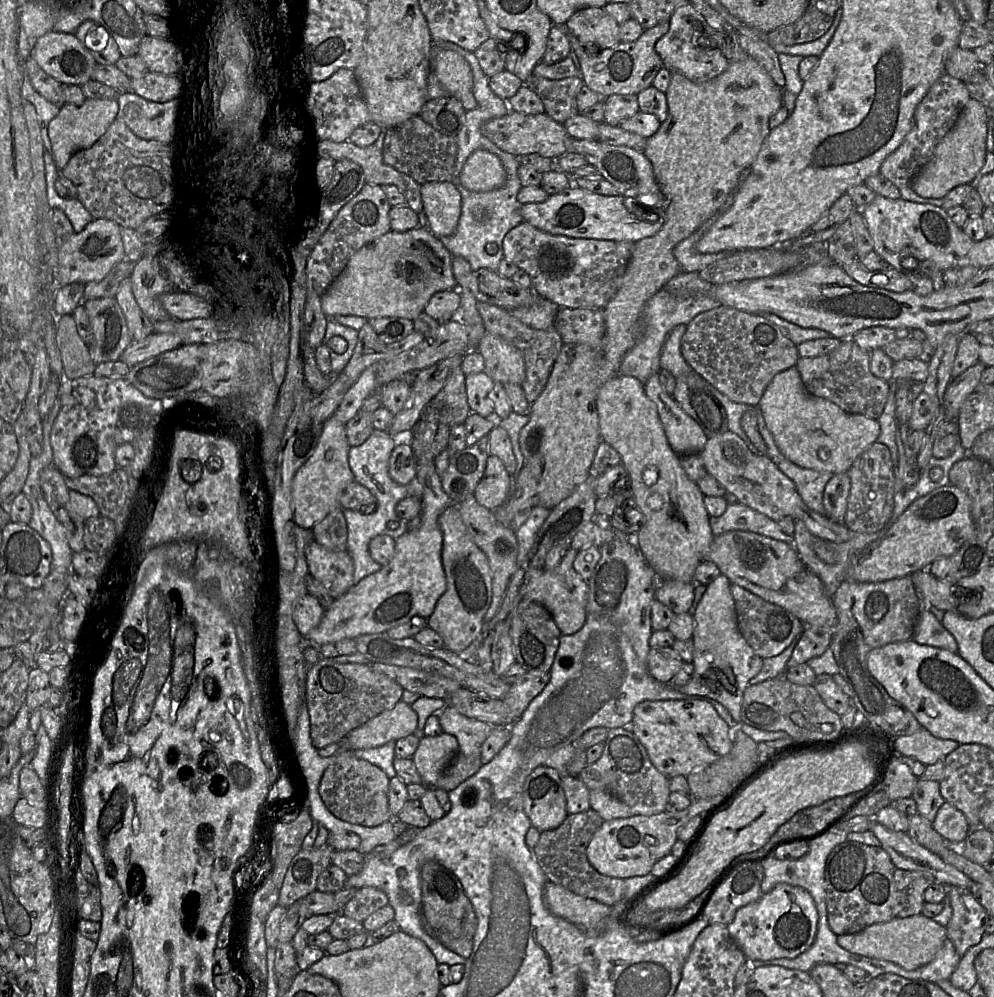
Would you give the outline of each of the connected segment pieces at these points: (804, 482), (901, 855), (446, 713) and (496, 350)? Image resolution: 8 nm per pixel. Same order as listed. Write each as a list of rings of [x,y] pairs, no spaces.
[[[761,415],[758,416],[758,431],[767,447],[766,456],[795,484],[803,502],[816,513],[825,515],[823,492],[827,482],[834,474],[802,468],[788,460],[774,442]]]
[[[875,817],[870,831],[879,839],[880,846],[888,853],[897,868],[930,873],[936,882],[944,885],[969,889],[974,884],[966,874],[916,843],[907,832],[892,831],[876,822]]]
[[[446,706],[438,715],[443,733],[453,735],[458,742],[458,752],[465,755],[480,755],[481,746],[493,726],[468,718],[452,706]]]
[[[486,332],[476,350],[483,356],[484,373],[495,382],[521,386],[526,377],[522,353],[505,339]]]

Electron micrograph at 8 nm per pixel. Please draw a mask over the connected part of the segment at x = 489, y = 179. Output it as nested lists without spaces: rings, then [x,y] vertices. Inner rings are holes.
[[[486,150],[474,151],[466,160],[459,174],[459,182],[473,192],[488,192],[500,188],[507,180],[507,173],[499,157]]]

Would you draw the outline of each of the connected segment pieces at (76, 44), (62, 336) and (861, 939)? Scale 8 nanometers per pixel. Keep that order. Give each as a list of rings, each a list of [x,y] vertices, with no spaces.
[[[55,30],[47,32],[36,41],[31,56],[62,85],[83,85],[91,80],[97,64],[75,34]]]
[[[72,314],[58,317],[57,344],[65,379],[73,380],[93,375],[96,365],[91,359],[89,348],[77,332]]]
[[[918,914],[873,924],[855,934],[839,935],[837,942],[842,948],[851,953],[886,960],[911,971],[933,961],[946,939],[946,927],[923,914]]]

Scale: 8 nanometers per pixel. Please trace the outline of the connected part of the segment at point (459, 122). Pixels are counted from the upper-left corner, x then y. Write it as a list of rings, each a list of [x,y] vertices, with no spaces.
[[[452,95],[429,99],[418,116],[443,135],[456,137],[465,122],[466,110]]]

